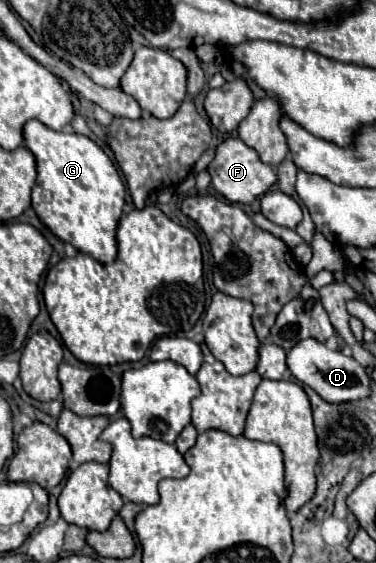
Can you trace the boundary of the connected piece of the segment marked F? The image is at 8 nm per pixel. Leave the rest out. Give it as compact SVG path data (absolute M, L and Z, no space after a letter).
M229 137L223 143L219 143L215 159L209 165L209 173L213 177L211 185L215 187L215 191L227 197L231 203L251 203L255 197L267 193L277 183L275 167L263 163L257 151L245 145L239 137Z

